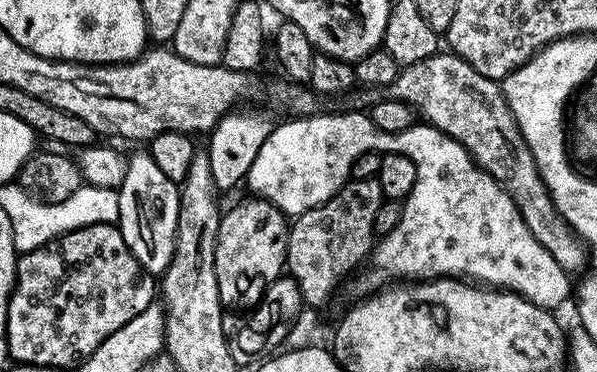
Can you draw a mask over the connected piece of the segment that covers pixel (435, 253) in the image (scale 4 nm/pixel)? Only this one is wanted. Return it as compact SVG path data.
M346 109L336 115L316 113L302 117L288 118L288 123L280 122L261 145L261 153L253 157L253 165L245 180L256 196L268 199L274 207L306 209L320 207L329 197L336 195L343 184L351 179L351 161L361 157L361 153L378 151L409 157L415 166L415 188L402 200L399 220L394 229L382 236L374 244L369 256L371 271L356 274L356 296L366 297L388 281L422 281L425 279L446 279L462 277L491 289L502 289L508 293L528 299L533 305L556 309L573 295L573 279L568 271L561 269L542 245L537 245L537 237L529 233L517 205L505 193L505 189L489 173L485 173L471 160L470 153L457 141L430 125L413 125L401 133L385 133L373 125L370 114L359 109Z

